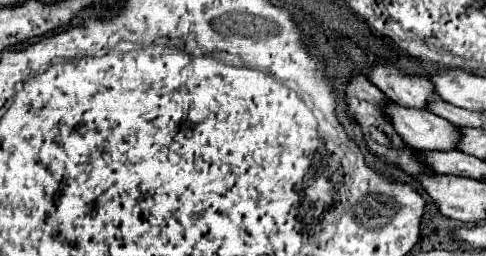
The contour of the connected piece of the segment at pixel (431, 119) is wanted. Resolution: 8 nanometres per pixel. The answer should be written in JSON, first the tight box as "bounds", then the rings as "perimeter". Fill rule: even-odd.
{"bounds":[388,100,460,150],"perimeter":[[[388,100],[388,120],[414,150],[456,150],[460,140],[460,132],[452,122],[428,110],[396,106],[392,100]]]}

